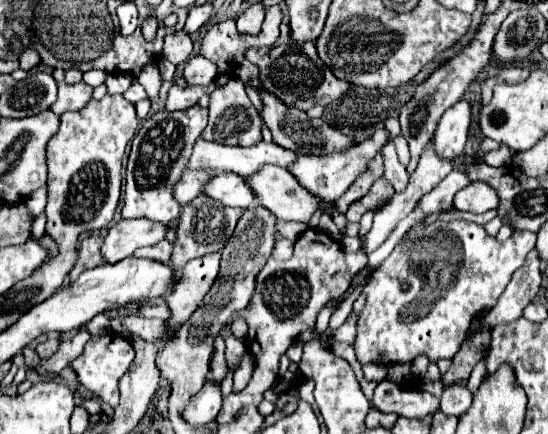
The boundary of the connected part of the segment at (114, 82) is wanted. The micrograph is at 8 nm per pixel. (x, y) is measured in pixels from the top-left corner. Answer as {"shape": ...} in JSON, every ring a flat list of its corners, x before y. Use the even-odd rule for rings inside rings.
{"shape":[[110,73,106,77,104,85,106,85,108,95,120,95,132,85,132,77,130,75,122,75,122,73]]}

